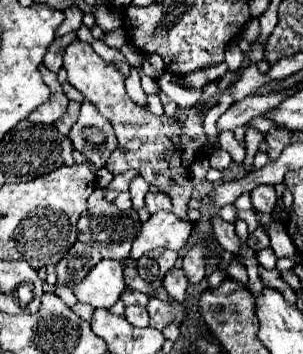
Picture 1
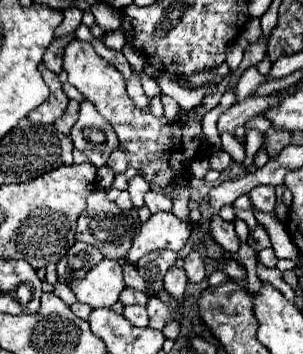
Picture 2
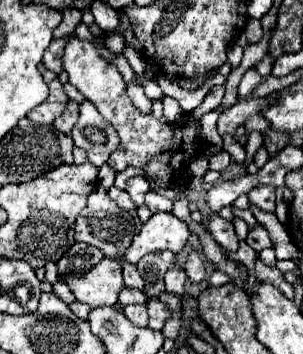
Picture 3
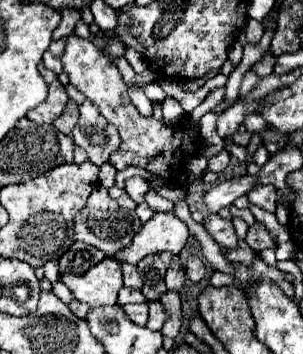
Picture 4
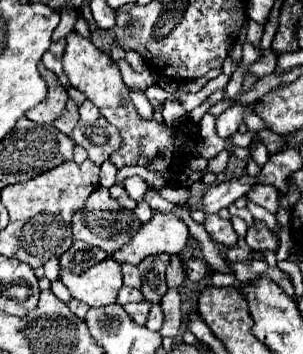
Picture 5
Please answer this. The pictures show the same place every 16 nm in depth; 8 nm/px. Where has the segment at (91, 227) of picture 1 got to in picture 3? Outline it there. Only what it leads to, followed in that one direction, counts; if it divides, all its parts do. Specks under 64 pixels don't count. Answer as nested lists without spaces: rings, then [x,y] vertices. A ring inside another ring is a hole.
[[[100,186],[88,196],[88,204],[86,204],[84,212],[80,212],[80,216],[76,216],[76,228],[74,228],[76,234],[74,236],[78,242],[86,242],[86,244],[102,250],[106,258],[116,258],[128,248],[132,238],[138,234],[140,226],[142,226],[142,222],[140,222],[136,210],[118,208],[118,204],[108,198],[108,190]]]

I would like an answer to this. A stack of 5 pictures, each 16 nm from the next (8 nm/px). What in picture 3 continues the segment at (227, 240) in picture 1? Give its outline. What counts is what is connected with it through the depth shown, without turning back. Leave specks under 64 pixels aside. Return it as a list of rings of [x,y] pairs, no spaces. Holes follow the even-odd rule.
[[[210,214],[208,218],[208,232],[212,238],[224,248],[224,250],[236,250],[238,248],[238,238],[234,232],[234,226],[230,220],[220,218],[218,214]]]

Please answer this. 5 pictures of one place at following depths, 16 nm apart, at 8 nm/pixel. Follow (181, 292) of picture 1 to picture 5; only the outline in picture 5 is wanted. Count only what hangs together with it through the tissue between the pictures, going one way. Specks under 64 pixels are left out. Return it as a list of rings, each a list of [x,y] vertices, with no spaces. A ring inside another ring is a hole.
[[[178,254],[170,256],[168,270],[166,270],[168,286],[170,286],[170,288],[180,288],[180,284],[184,282],[184,278],[186,278],[186,272],[184,272],[184,266],[182,266],[182,262],[180,262],[180,256],[178,256]]]

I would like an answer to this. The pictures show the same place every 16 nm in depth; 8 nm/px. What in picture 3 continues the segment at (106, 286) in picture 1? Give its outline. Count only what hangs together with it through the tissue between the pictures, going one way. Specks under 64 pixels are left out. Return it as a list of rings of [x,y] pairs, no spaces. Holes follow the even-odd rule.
[[[104,258],[80,278],[66,276],[64,282],[72,290],[76,300],[88,304],[90,308],[114,306],[118,300],[118,292],[124,288],[122,266],[112,258]]]

